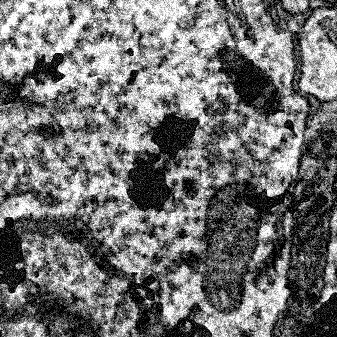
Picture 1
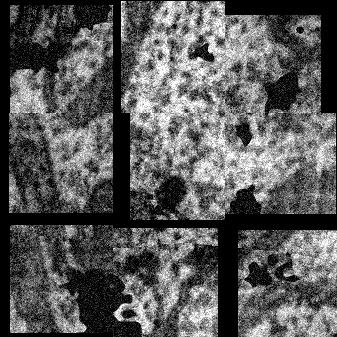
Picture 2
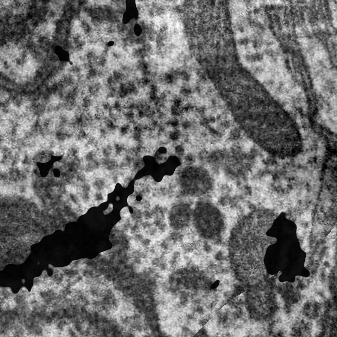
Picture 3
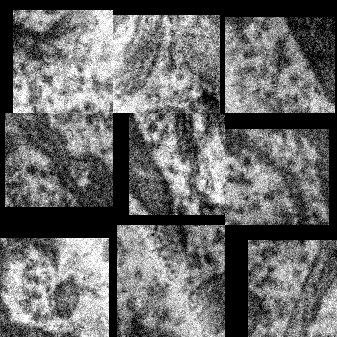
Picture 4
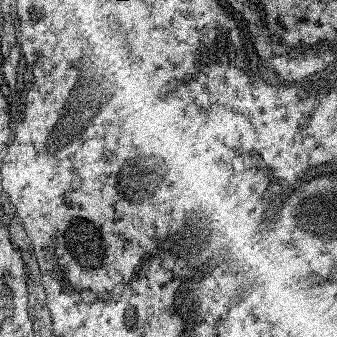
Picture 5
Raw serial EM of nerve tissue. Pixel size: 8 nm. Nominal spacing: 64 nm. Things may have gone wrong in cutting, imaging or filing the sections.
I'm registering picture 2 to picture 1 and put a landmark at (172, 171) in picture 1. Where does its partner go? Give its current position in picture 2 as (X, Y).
(188, 177)

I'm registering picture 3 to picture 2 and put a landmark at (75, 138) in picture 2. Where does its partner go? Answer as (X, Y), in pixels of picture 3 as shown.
(290, 167)

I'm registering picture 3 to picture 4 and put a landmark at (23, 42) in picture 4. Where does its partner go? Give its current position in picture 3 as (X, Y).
(17, 101)

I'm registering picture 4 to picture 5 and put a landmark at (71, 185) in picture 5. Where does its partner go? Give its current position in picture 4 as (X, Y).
(254, 256)

